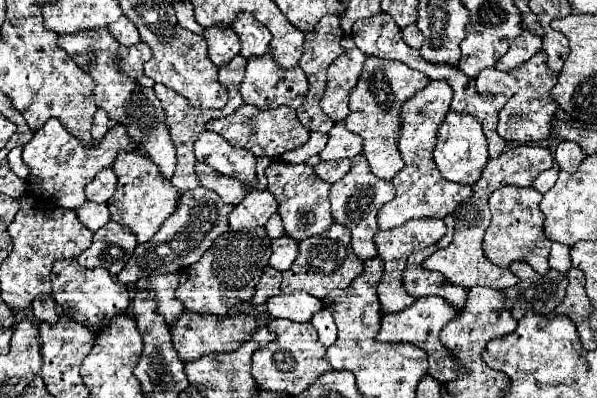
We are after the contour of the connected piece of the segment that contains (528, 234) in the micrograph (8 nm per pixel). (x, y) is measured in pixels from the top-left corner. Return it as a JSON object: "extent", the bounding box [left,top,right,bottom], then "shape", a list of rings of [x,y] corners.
{"extent":[484,186,550,274],"shape":[[[502,186],[494,190],[488,198],[488,206],[492,212],[492,222],[484,236],[484,254],[500,268],[508,268],[512,262],[522,260],[528,262],[538,274],[546,274],[548,254],[550,254],[550,240],[544,236],[544,214],[540,212],[538,204],[542,194],[534,188],[520,188],[520,186]]]}

